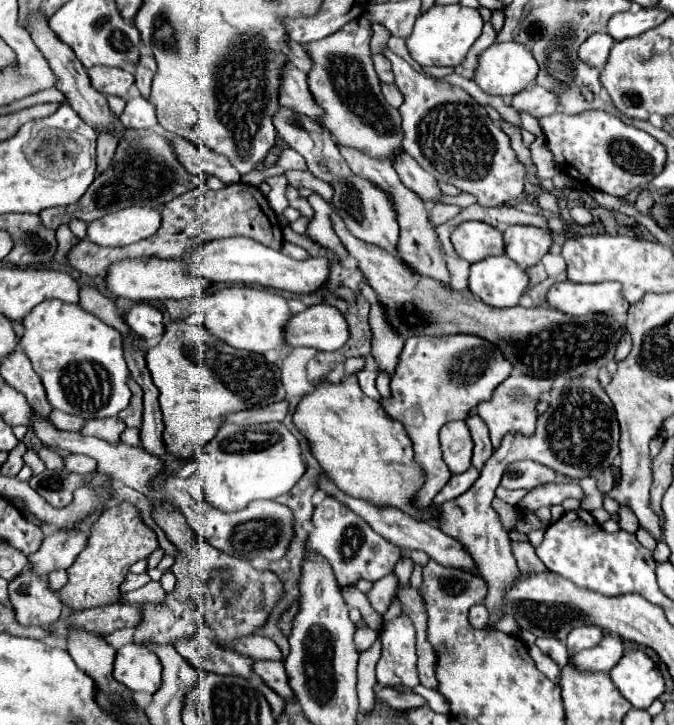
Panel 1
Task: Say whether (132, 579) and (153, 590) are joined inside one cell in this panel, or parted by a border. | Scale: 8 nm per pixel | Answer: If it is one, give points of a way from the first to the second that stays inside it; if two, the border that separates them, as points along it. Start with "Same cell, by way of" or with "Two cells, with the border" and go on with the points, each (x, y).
Two cells, with the border (120, 593), (125, 593), (128, 591), (139, 589), (152, 581)

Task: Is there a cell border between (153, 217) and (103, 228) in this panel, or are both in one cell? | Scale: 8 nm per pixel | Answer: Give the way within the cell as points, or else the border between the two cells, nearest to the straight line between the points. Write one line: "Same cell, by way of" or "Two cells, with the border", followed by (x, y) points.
Same cell, by way of (128, 228)

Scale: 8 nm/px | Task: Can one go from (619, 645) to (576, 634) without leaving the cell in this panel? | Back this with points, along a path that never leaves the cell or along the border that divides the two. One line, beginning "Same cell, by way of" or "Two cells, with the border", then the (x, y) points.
Two cells, with the border (571, 657), (572, 655), (575, 655), (577, 652), (589, 648), (594, 648), (597, 644), (600, 644), (600, 641), (603, 639), (605, 632)

